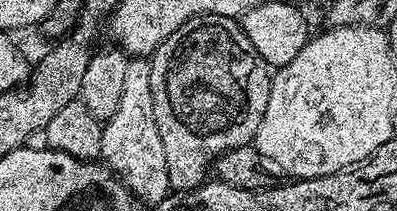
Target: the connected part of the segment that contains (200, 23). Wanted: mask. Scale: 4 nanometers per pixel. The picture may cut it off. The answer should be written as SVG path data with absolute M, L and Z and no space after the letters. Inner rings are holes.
M199 16L190 18L162 46L158 46L150 57L152 69L150 70L150 94L154 98L154 122L158 122L158 134L162 137L162 150L166 150L166 170L168 171L168 187L172 190L191 190L205 183L210 169L213 167L217 156L221 156L226 150L234 150L243 144L252 144L256 138L256 131L262 122L262 114L266 114L266 102L270 102L270 86L272 85L273 73L270 66L254 50L254 45L250 38L246 38L243 27L233 17L230 16Z

